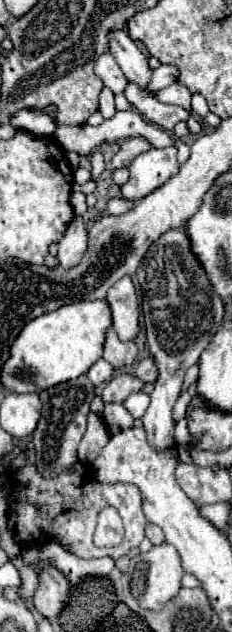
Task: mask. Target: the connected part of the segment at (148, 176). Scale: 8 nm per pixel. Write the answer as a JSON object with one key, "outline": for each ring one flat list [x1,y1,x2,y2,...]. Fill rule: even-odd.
{"outline":[[150,148,148,152,134,158,130,164,130,180,120,188,126,200,138,200,148,196,178,172,176,148]]}

